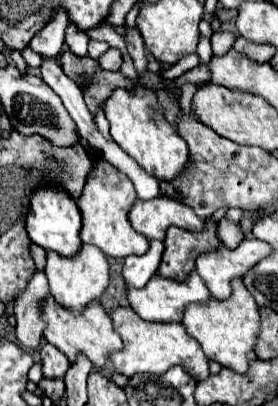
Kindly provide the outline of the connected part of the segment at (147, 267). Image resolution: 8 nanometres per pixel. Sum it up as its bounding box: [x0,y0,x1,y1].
[123,241,163,287]

